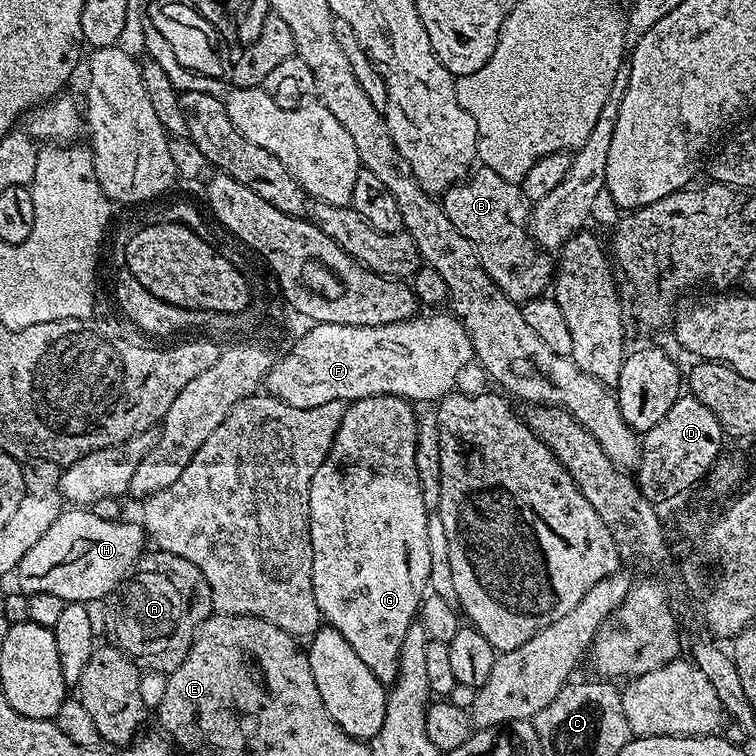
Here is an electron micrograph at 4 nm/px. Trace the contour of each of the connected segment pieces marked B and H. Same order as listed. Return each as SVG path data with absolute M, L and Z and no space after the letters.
M480 166L469 175L468 179L455 184L443 193L442 203L446 218L454 222L458 234L462 234L474 246L480 265L490 274L490 278L517 304L525 304L536 296L545 295L554 284L554 260L547 251L541 248L530 235L530 204L521 185L512 184L502 174L494 174L494 170Z
M72 506L61 511L54 526L50 526L50 530L46 530L46 534L42 534L42 538L38 538L38 542L34 542L34 546L30 546L30 550L26 550L26 554L20 557L18 571L24 575L24 581L18 584L19 591L25 594L38 594L36 586L40 586L40 558L46 558L46 552L48 554L64 552L64 556L78 552L78 556L86 556L78 560L78 576L74 576L78 582L74 584L72 592L59 592L58 598L66 602L87 602L111 596L137 567L136 559L139 558L144 544L146 545L146 533L143 527L139 523L124 523L123 519L98 518L98 514L94 514L84 506Z

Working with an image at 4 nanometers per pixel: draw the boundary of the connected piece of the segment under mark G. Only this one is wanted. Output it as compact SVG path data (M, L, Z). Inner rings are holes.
M371 396L361 400L353 400L344 409L344 417L336 431L336 437L328 456L314 470L314 478L310 482L310 542L312 543L312 589L314 602L318 602L323 623L329 628L338 630L350 646L354 646L354 654L370 666L374 678L384 680L384 664L395 666L400 661L402 638L406 638L406 630L417 619L420 604L423 602L430 585L430 542L428 541L428 517L430 510L422 498L420 475L416 469L416 421L418 412L413 405L400 396Z

